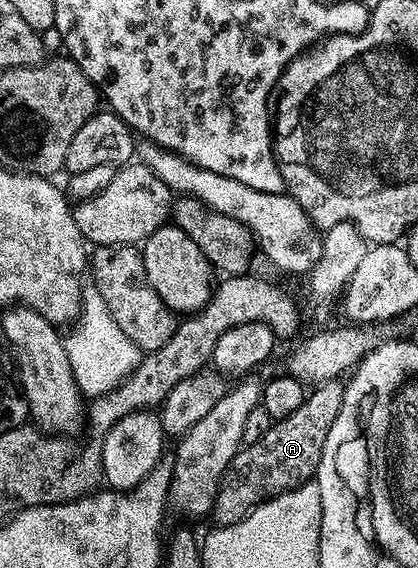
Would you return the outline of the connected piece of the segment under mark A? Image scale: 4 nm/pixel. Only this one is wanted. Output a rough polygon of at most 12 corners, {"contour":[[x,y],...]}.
{"contour":[[344,380],[317,385],[238,449],[213,500],[218,526],[317,472]]}

